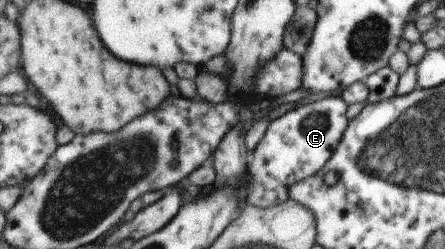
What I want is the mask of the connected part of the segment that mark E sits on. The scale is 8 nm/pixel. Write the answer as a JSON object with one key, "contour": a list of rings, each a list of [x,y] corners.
{"contour":[[[325,96],[307,102],[273,120],[249,159],[249,176],[252,178],[248,205],[271,208],[289,200],[297,182],[308,179],[323,170],[341,138],[346,119],[345,101],[338,96]]]}

